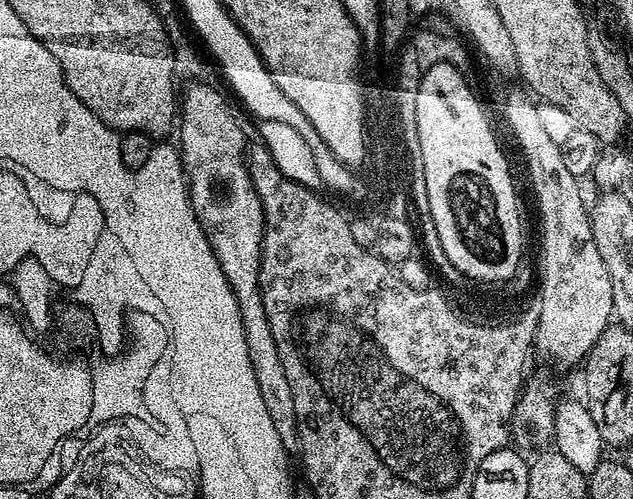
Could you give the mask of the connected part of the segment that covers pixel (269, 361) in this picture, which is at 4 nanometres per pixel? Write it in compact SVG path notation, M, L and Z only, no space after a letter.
M189 83L188 89L182 92L182 111L178 116L178 132L180 128L180 144L178 151L180 161L184 164L184 175L188 182L188 194L192 198L192 208L200 224L204 228L208 241L212 244L214 254L222 266L222 274L232 287L232 293L238 298L238 306L242 314L242 322L246 330L246 346L250 350L250 362L254 366L254 374L258 386L262 390L262 402L266 402L266 410L270 418L274 418L274 430L284 443L284 449L290 454L300 452L300 430L296 426L294 410L294 394L290 394L290 382L286 378L286 370L282 366L282 358L278 354L278 346L274 346L274 338L270 334L270 322L266 318L264 303L260 297L260 251L264 237L264 207L252 185L252 176L248 172L246 155L250 144L244 141L244 128L236 121L230 105L216 88L208 84Z

